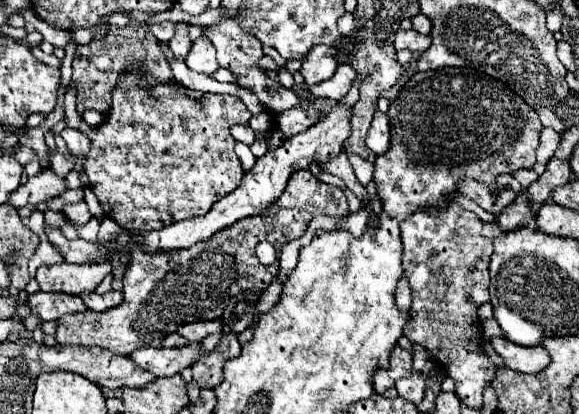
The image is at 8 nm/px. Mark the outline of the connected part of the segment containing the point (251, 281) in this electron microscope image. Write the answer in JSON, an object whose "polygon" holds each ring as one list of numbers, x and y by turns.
{"polygon":[[293,172,287,190,273,202,273,206,259,216,243,218,233,226,223,228,207,242,203,240,193,248,163,254,143,254,141,250,133,250,129,268,123,276,123,302,107,312,77,312,59,318,55,340,59,344,99,346,121,356,145,346,157,348,165,336,183,324,215,320,217,304,225,304,225,296,239,292,257,296,265,294,279,270,279,262,271,266,259,264,255,256,257,242,273,242,279,250,285,242,301,238,311,218,329,214,329,210,331,216,347,214,349,207,345,194,337,186,319,182,311,172]]}

